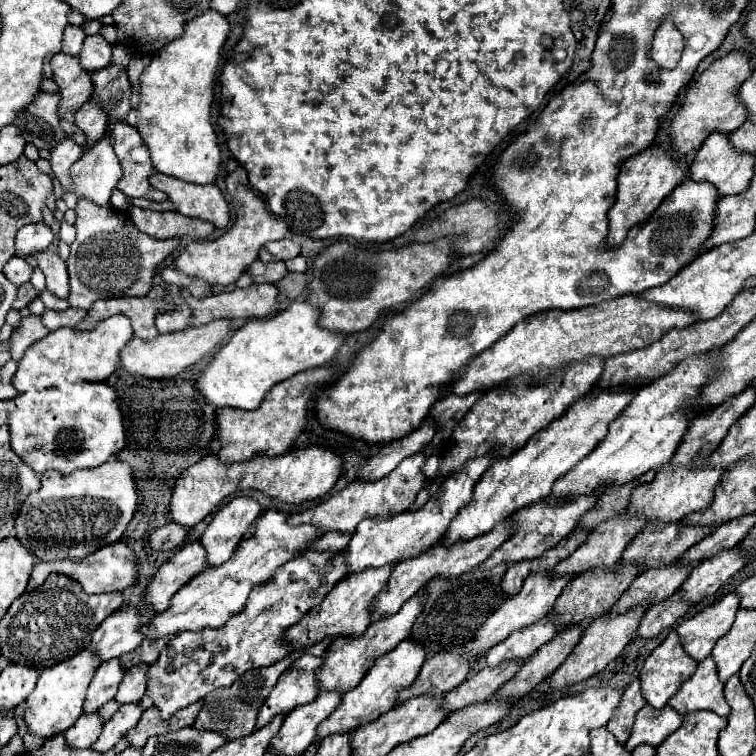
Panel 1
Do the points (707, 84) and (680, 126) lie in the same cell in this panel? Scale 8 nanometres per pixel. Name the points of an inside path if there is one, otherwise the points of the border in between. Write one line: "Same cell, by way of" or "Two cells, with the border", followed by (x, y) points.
Same cell, by way of (690, 113)

